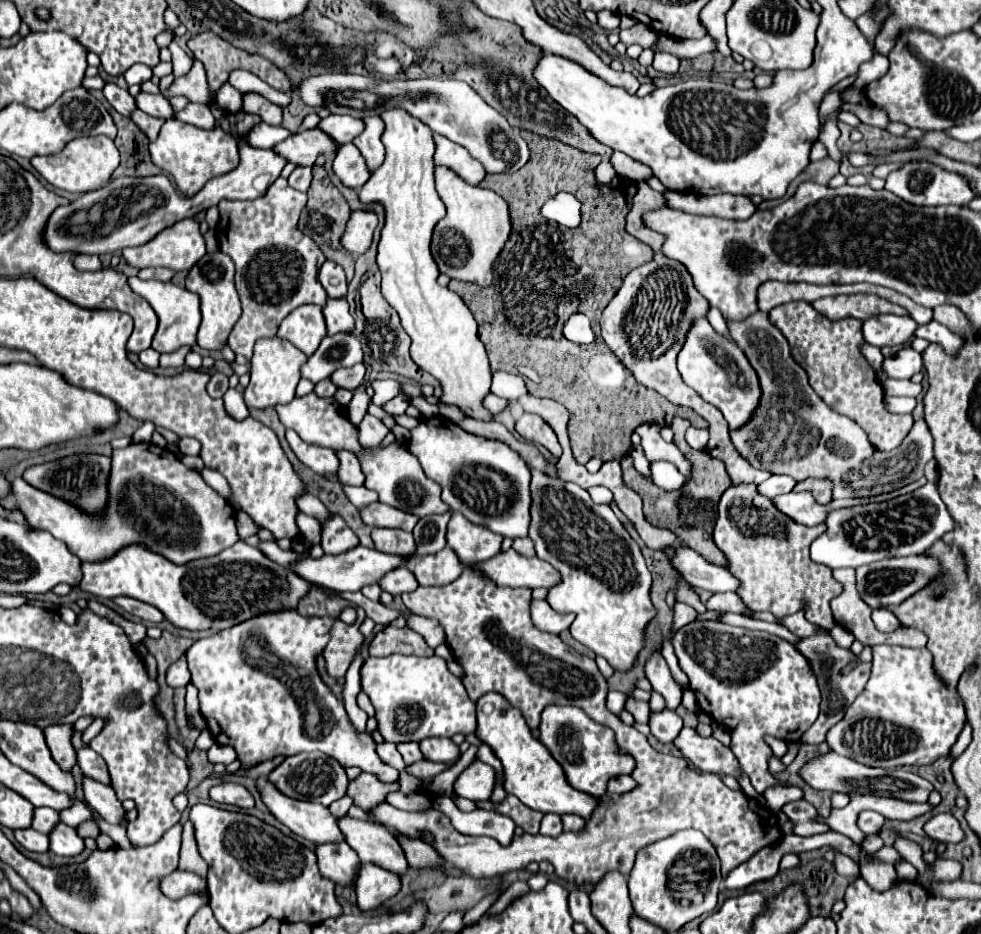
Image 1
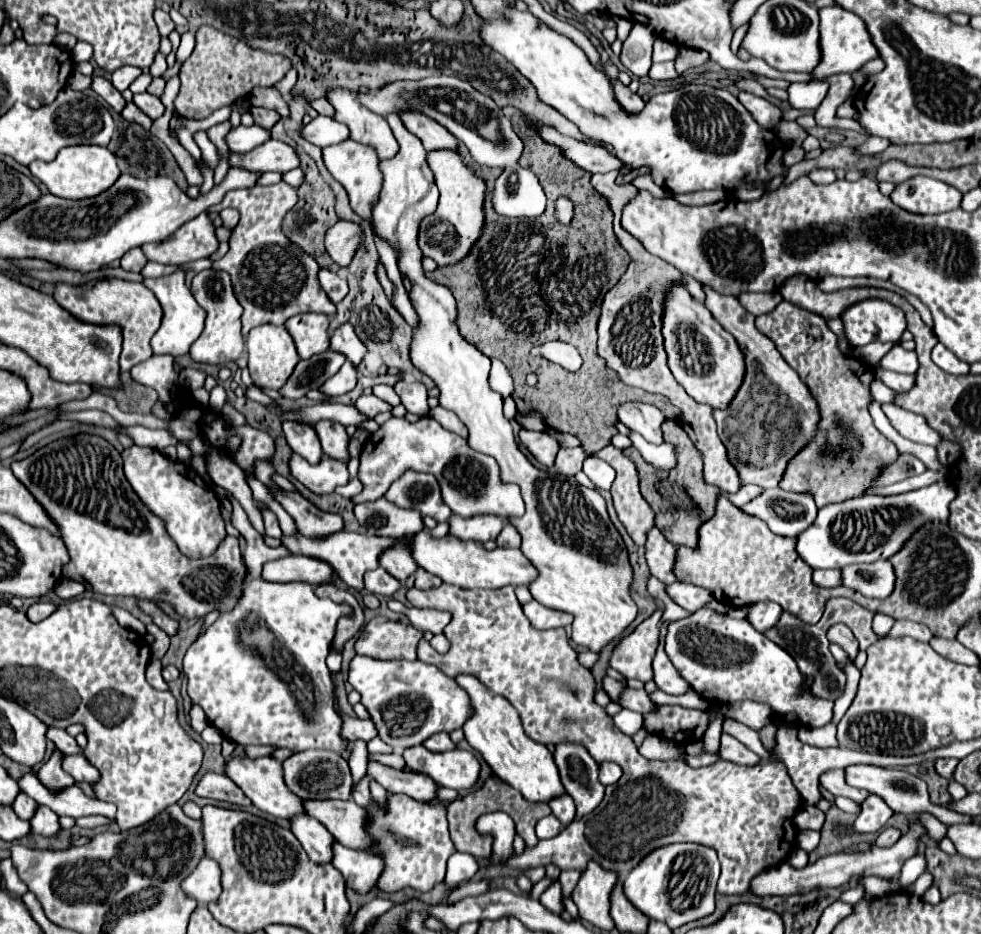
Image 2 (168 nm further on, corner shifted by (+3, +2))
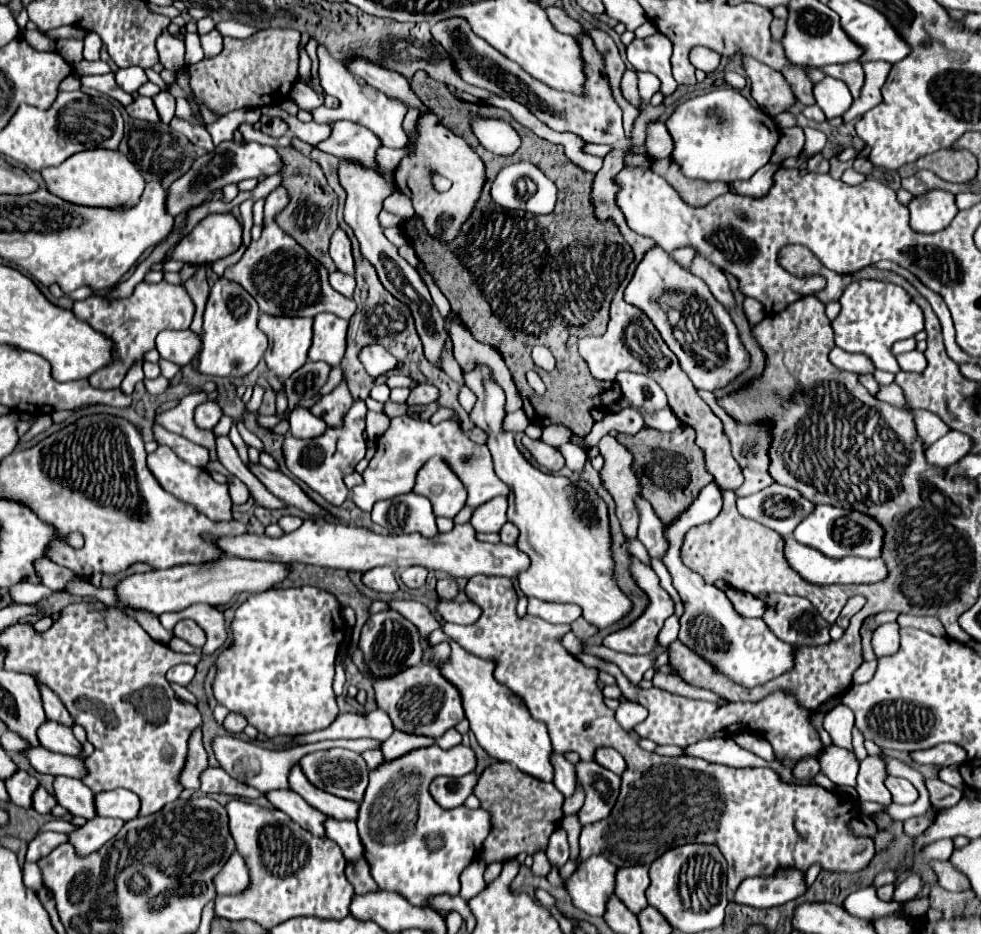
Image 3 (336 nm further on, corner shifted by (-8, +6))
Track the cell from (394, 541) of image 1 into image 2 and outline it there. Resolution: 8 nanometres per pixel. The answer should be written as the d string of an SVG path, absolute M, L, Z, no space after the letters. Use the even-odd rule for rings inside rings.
M406 534L402 538L396 540L396 544L392 544L390 548L386 548L380 554L380 566L384 570L388 570L392 576L396 576L400 582L406 582L406 578L418 568L412 556L412 548L410 548L410 538L414 534Z

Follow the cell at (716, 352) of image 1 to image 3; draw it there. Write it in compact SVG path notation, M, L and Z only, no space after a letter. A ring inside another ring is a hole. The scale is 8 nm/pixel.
M653 246L649 252L645 252L629 286L625 288L625 302L645 312L665 344L679 358L681 368L691 378L695 388L711 392L723 388L749 366L749 356L743 350L727 308L713 300L703 280L681 268L663 248ZM665 302L675 302L675 310L679 310L677 318L667 312Z

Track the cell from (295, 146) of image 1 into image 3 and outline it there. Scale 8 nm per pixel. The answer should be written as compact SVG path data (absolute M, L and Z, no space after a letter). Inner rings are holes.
M223 142L211 154L197 158L193 162L191 170L187 174L183 174L181 178L177 178L167 188L167 202L165 202L167 212L173 218L179 218L187 210L207 202L215 190L223 190L227 184L239 184L241 180L247 180L247 178L259 178L261 174L267 174L267 176L277 174L279 168L281 168L281 158L277 156L275 148L271 148L271 146L263 146L257 142L251 142L251 144Z

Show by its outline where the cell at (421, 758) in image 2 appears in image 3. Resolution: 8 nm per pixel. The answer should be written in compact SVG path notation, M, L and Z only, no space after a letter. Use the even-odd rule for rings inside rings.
M437 744L427 748L411 750L395 760L383 760L375 770L371 770L371 782L365 790L365 798L359 804L357 828L359 838L365 848L365 860L371 868L371 876L379 890L397 892L409 900L409 904L419 908L431 908L429 898L439 894L457 896L461 882L461 872L481 856L483 842L491 832L491 814L481 808L469 809L466 806L455 810L443 810L429 794L429 784L437 776L465 776L477 766L475 752L463 744L443 750Z

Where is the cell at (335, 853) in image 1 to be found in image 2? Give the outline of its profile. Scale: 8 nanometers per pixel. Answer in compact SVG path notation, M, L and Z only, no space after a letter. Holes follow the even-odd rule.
M298 816L292 820L292 832L300 840L308 858L314 864L330 864L334 858L336 838L326 832L326 826L310 816Z

